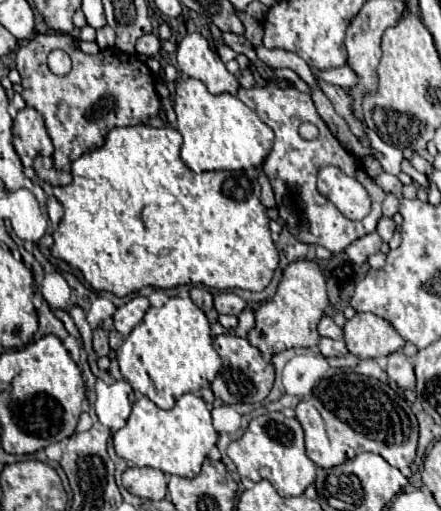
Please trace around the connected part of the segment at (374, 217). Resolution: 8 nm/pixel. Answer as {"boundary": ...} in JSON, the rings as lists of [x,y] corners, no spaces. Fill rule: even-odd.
{"boundary":[[[267,81],[265,87],[255,83],[255,87],[251,87],[251,89],[239,89],[237,97],[247,107],[251,107],[275,131],[273,147],[271,147],[271,153],[267,155],[267,159],[263,163],[263,171],[273,185],[279,217],[285,221],[287,229],[299,241],[309,243],[309,245],[323,245],[327,251],[337,255],[337,253],[343,253],[345,247],[353,239],[375,231],[377,221],[381,219],[381,205],[385,199],[385,191],[379,189],[379,185],[363,171],[363,165],[337,141],[337,137],[333,137],[331,129],[325,125],[325,121],[317,113],[317,107],[315,107],[309,93],[301,93],[293,85],[287,85],[285,89],[281,89],[277,81]],[[305,121],[319,127],[317,139],[305,141],[299,137],[299,133],[297,133],[299,123],[305,123]],[[327,165],[335,165],[335,167],[343,169],[347,175],[351,175],[359,183],[363,183],[365,189],[369,189],[373,209],[365,219],[351,221],[351,219],[343,217],[343,213],[339,213],[339,209],[335,209],[335,205],[331,205],[331,201],[327,201],[317,191],[317,185],[315,185],[317,173],[319,173],[319,169],[323,169]]]}

